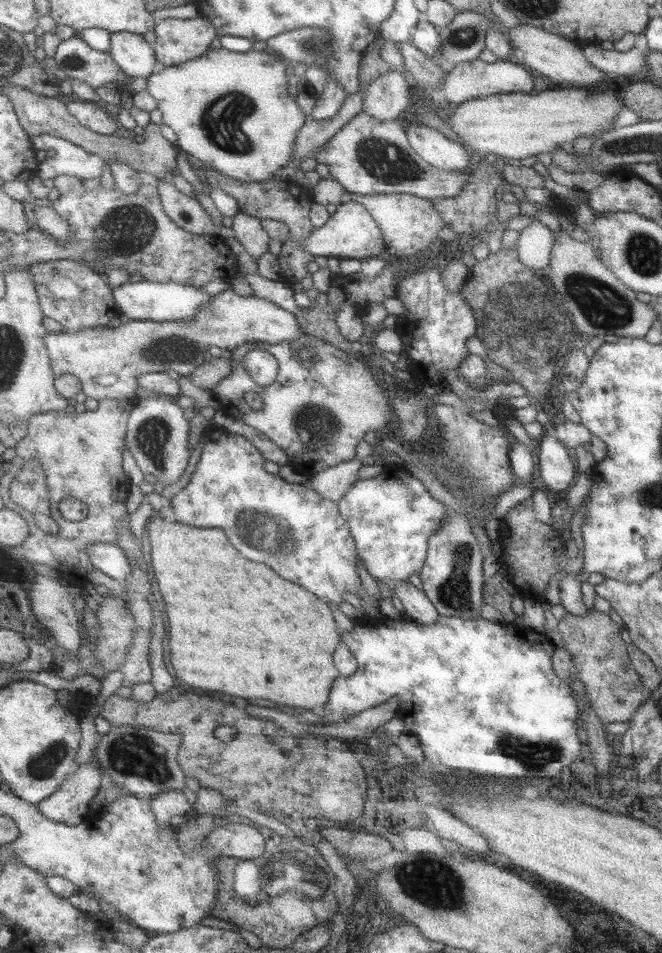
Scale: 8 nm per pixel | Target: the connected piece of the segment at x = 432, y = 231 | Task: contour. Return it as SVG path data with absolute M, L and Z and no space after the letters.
M351 194L351 199L361 202L379 223L385 239L385 251L394 255L413 256L429 248L437 240L438 232L447 226L443 216L434 208L431 198L421 198L413 194Z

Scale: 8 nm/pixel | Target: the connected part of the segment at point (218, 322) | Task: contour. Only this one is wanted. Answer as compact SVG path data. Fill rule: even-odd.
M227 288L199 310L191 322L129 320L117 328L97 327L79 333L67 330L47 333L47 350L56 376L75 374L81 379L84 394L97 402L106 400L137 401L137 378L147 372L174 370L189 377L205 359L203 352L217 346L228 353L245 342L281 342L300 340L304 334L295 313L265 298L240 296Z

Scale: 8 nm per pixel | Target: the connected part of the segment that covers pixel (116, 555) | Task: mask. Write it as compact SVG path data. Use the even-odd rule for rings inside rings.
M95 543L87 547L87 553L93 567L109 577L119 582L126 582L131 578L133 567L118 543Z

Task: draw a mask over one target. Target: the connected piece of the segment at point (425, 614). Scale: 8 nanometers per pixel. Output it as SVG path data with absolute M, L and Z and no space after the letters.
M399 581L395 590L397 590L395 596L401 600L405 608L404 613L412 620L423 623L423 625L431 625L439 617L442 617L423 589L419 590L417 586L413 586L409 581Z

